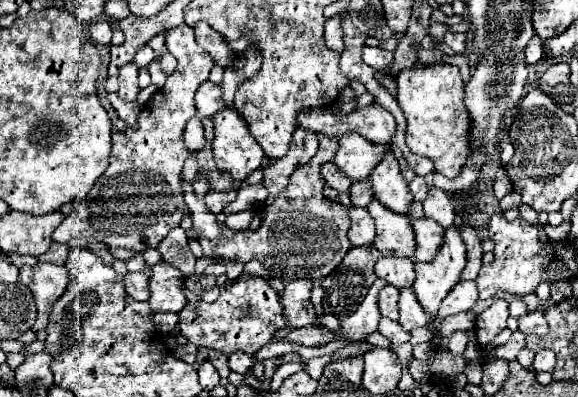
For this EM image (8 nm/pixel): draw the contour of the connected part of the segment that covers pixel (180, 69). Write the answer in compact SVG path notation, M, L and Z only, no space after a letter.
M188 25L174 27L166 33L166 49L178 59L172 75L168 75L162 89L158 89L142 107L138 123L142 127L130 127L126 131L112 133L112 157L110 167L90 189L88 197L78 201L72 215L68 215L54 231L52 239L68 243L74 237L96 237L110 247L116 259L128 261L134 253L142 253L158 243L178 227L184 215L190 215L188 205L180 189L180 173L184 159L196 157L202 171L208 175L208 185L218 191L226 191L232 179L228 173L218 173L212 157L212 119L204 119L206 145L202 151L192 153L184 145L186 121L196 115L194 93L208 79L214 67L212 57L194 41L194 29Z

